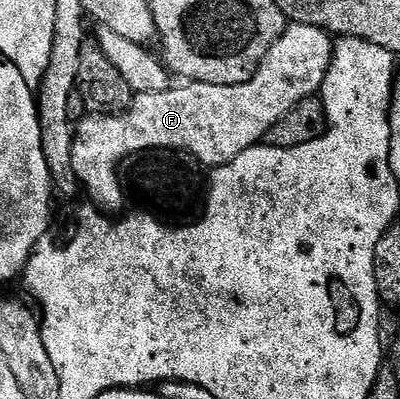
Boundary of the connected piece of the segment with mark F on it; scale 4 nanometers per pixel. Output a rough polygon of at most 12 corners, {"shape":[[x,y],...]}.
{"shape":[[291,23],[248,82],[139,92],[76,124],[72,166],[101,211],[118,165],[174,148],[232,162],[308,96],[334,57]]}

